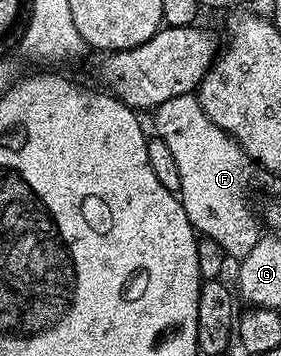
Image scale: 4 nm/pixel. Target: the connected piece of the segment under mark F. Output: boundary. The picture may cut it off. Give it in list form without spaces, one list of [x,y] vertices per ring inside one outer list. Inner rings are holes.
[[[197,94],[172,97],[172,101],[164,101],[164,105],[153,108],[152,115],[154,127],[158,130],[155,131],[157,138],[168,145],[180,169],[177,194],[195,232],[203,240],[211,239],[234,261],[248,257],[252,245],[256,245],[260,238],[260,219],[250,208],[250,182],[256,172],[254,160],[246,156],[246,150],[224,133],[220,125],[212,122],[208,113],[204,113]]]

